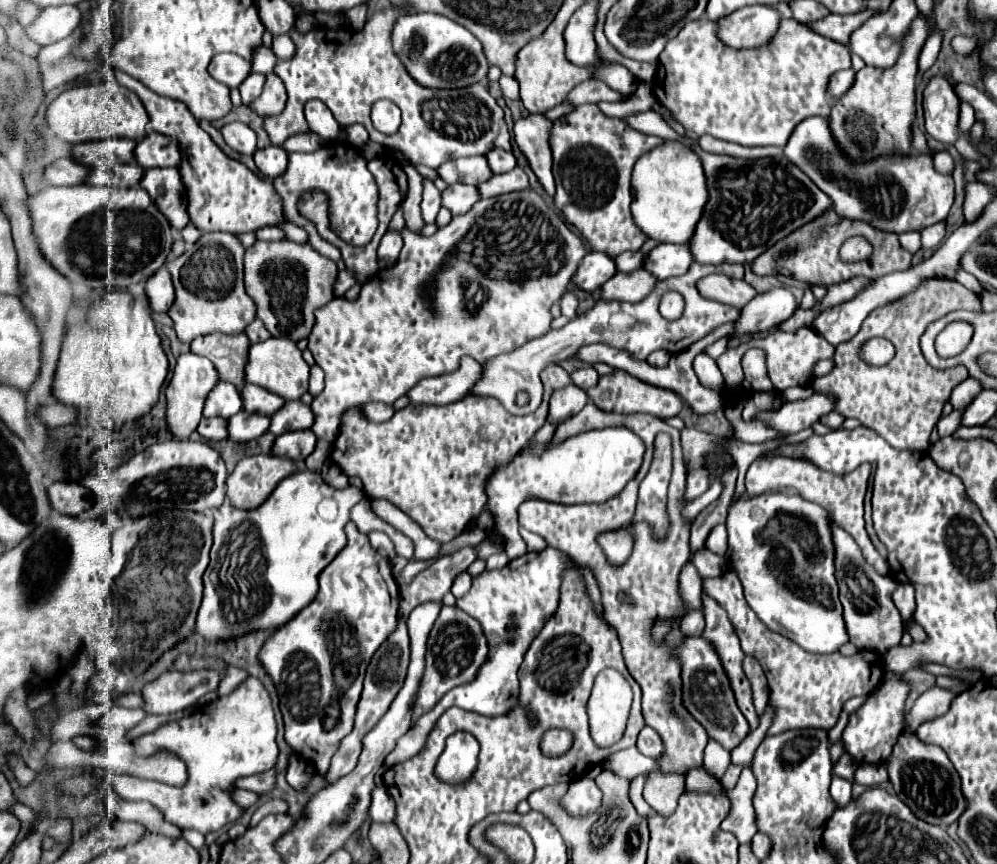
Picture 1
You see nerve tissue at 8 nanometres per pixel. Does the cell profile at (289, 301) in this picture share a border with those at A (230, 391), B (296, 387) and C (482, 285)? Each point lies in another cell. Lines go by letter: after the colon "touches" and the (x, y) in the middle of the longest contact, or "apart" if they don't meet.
A: apart
B: touches (284, 337)
C: touches (314, 316)

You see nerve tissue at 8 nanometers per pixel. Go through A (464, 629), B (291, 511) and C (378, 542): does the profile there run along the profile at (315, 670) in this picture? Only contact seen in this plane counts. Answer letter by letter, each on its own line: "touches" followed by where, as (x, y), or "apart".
A: apart
B: touches (318, 579)
C: touches (376, 549)

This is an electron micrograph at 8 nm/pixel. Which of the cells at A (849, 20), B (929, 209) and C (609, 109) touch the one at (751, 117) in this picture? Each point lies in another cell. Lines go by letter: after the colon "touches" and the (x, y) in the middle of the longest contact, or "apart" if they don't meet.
A: touches (826, 37)
B: touches (800, 124)
C: touches (653, 91)

